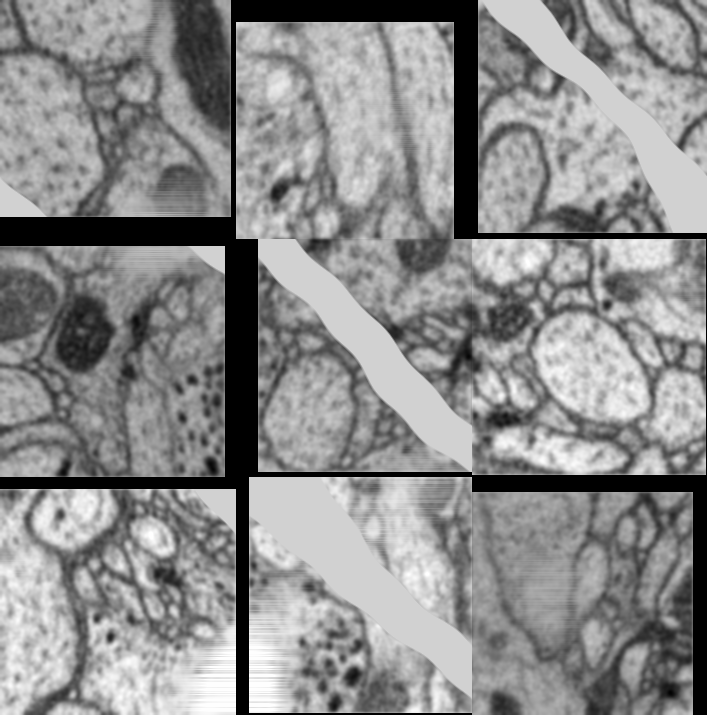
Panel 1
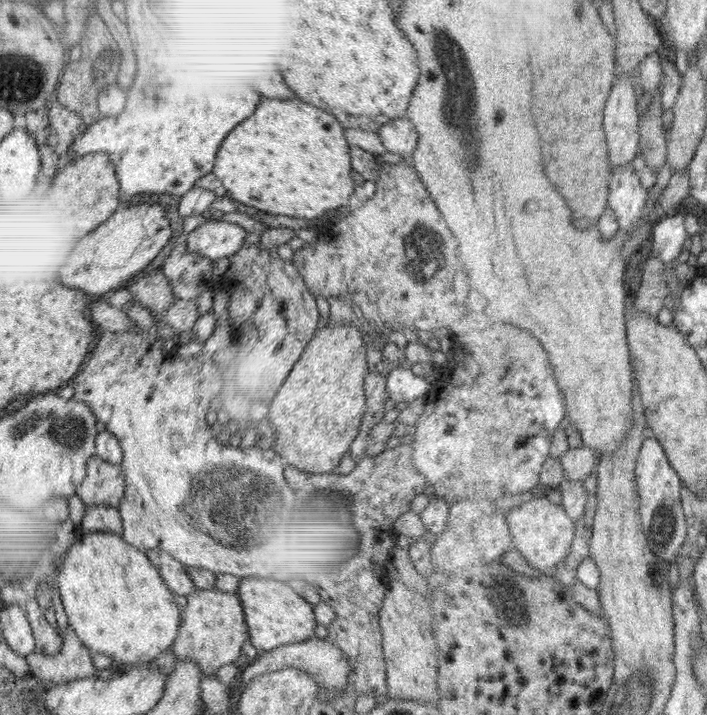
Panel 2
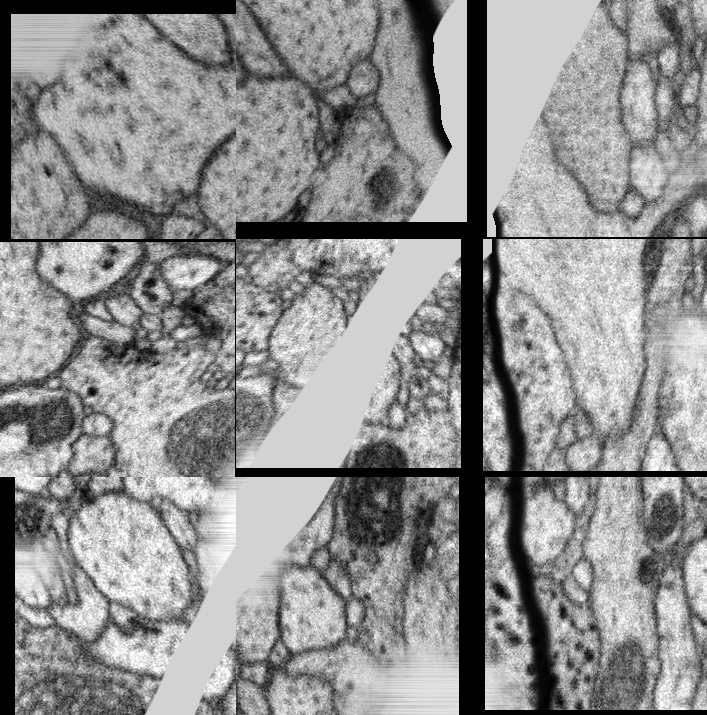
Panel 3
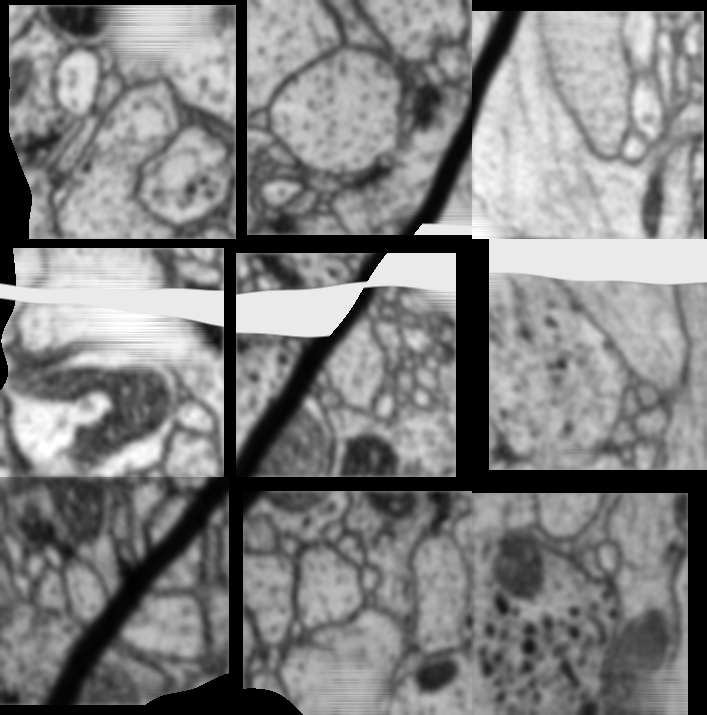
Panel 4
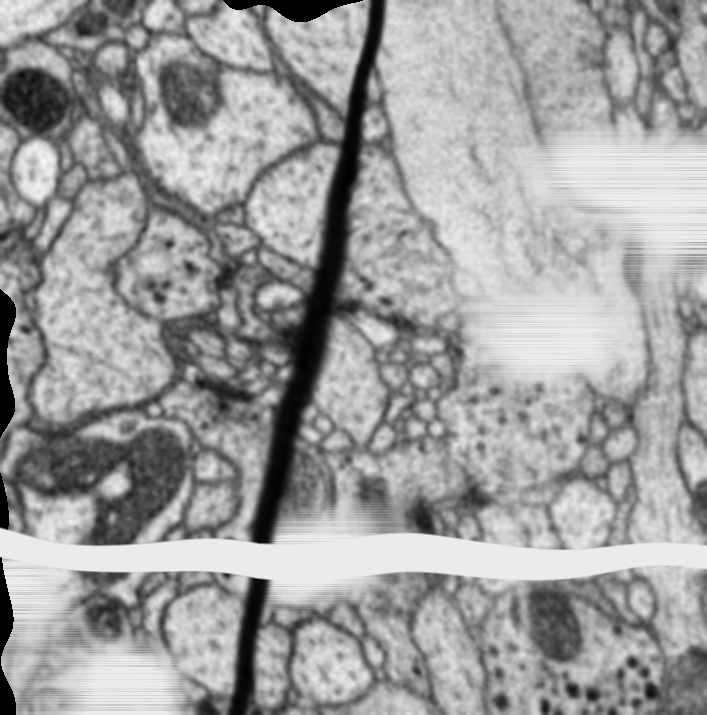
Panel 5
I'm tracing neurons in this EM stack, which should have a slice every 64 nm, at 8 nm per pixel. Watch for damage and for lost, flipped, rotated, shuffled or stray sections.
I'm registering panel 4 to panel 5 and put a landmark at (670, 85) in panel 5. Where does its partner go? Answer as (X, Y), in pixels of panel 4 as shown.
(689, 40)

